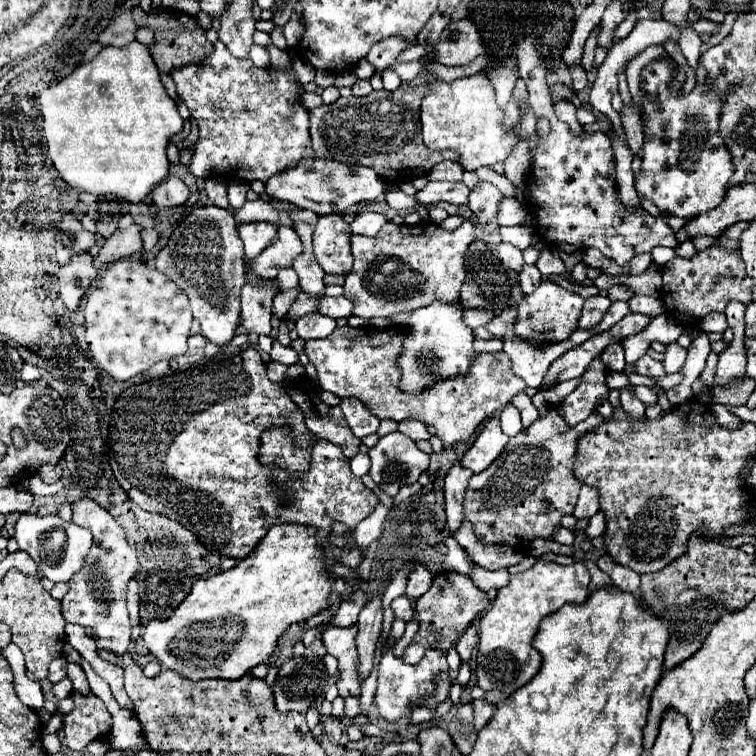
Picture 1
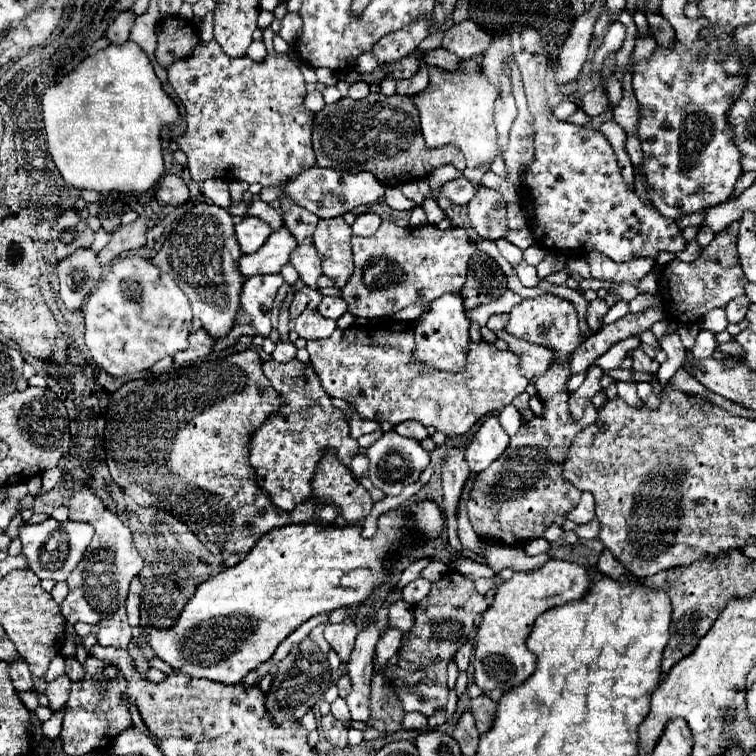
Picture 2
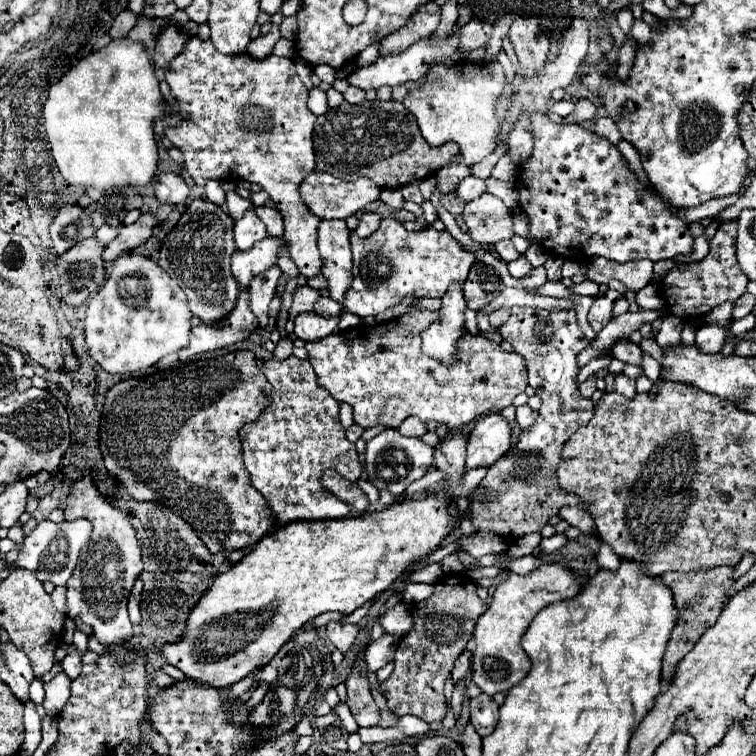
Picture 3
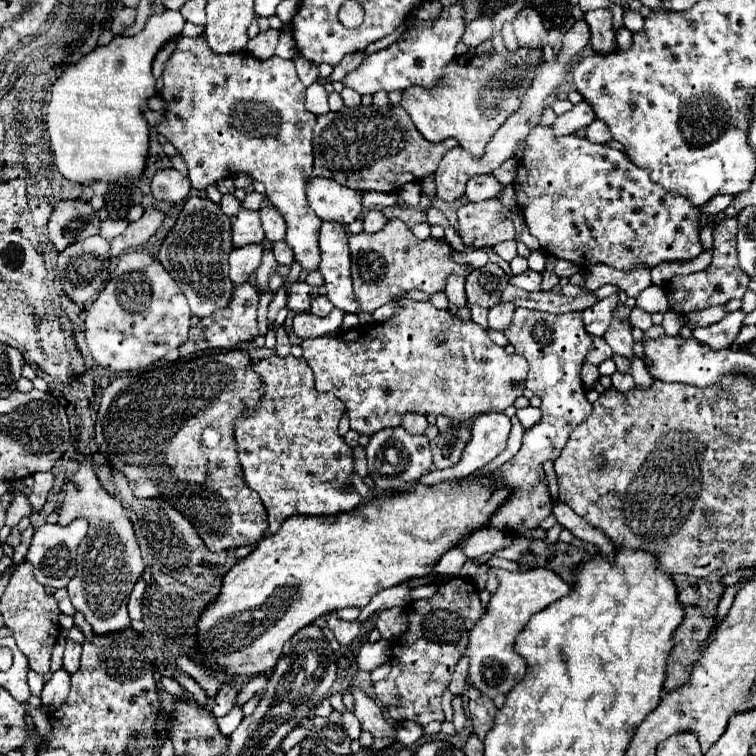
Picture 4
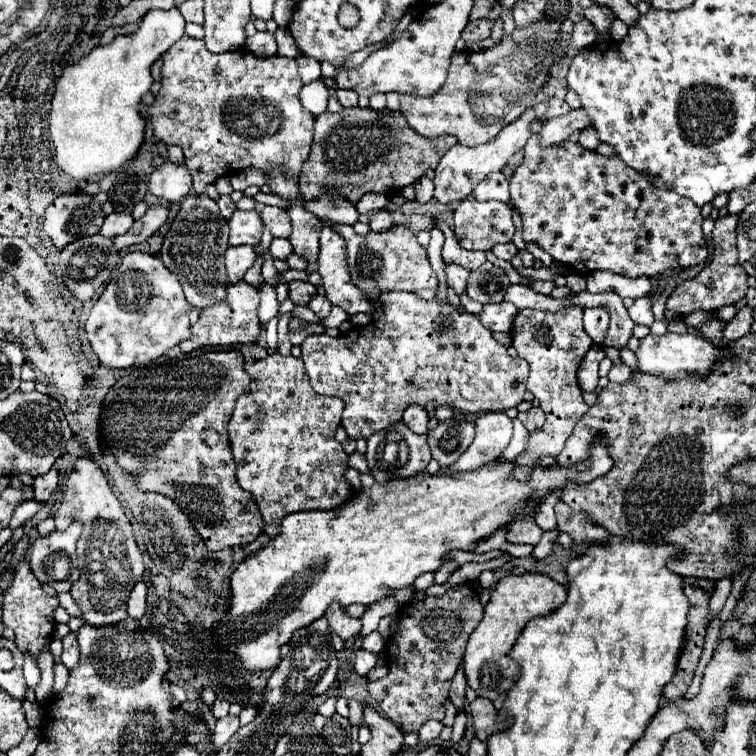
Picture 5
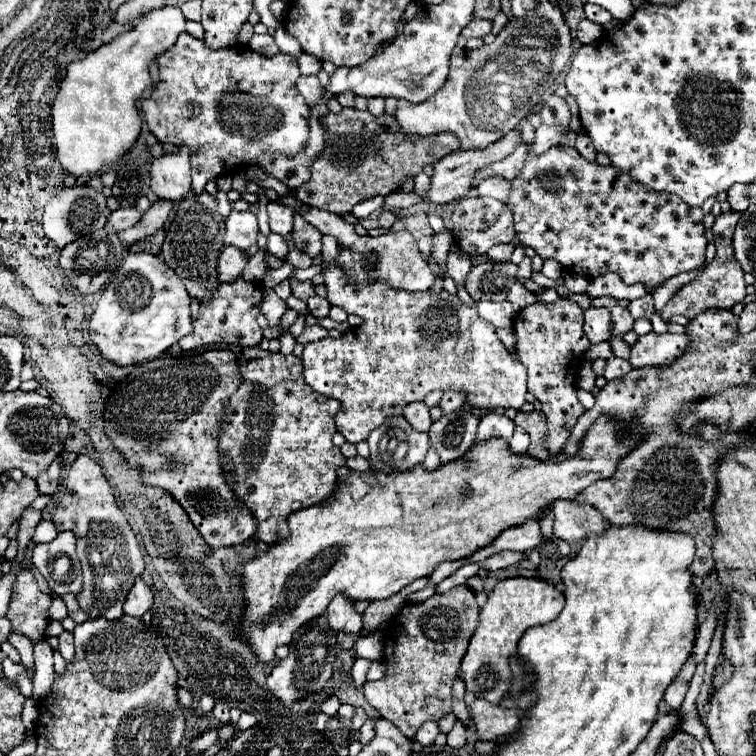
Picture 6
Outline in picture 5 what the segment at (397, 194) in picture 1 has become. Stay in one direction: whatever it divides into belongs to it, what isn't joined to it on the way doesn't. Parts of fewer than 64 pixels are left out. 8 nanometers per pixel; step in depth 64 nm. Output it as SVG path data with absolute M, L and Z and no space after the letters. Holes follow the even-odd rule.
M366 194L362 196L362 200L356 204L356 210L360 214L370 214L370 212L378 212L378 210L384 210L388 204L388 196L384 194Z

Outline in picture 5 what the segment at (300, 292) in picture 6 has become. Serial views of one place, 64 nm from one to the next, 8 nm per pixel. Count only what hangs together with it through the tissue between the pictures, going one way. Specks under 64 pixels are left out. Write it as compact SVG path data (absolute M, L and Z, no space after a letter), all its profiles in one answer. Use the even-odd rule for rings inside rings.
M290 282L290 300L296 306L306 306L312 296L316 296L316 288L310 282Z

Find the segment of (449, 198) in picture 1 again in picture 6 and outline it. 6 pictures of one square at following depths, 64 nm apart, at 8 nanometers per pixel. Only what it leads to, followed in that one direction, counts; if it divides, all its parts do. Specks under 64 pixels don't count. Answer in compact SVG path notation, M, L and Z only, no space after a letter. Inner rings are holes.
M492 176L492 178L486 178L486 180L476 188L476 192L478 192L480 196L492 196L492 198L496 198L496 200L506 202L510 188L512 188L512 184L510 184L506 178L502 178L502 176Z

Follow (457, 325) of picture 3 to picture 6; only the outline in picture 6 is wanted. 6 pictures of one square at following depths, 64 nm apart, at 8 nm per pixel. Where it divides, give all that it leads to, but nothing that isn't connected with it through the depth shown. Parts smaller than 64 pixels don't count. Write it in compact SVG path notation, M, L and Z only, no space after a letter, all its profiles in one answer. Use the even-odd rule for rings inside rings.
M450 252L450 254L448 254L448 274L454 278L456 284L464 284L466 274L470 272L470 268L472 268L470 258L460 256L460 254L456 254L456 252Z

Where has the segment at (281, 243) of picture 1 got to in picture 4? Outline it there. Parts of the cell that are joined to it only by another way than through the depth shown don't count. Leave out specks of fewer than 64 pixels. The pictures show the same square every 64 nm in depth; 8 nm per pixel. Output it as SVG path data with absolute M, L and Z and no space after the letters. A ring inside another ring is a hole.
M250 244L242 248L234 248L230 252L228 264L230 264L230 280L232 284L242 284L248 280L248 276L258 270L262 260L262 244Z

